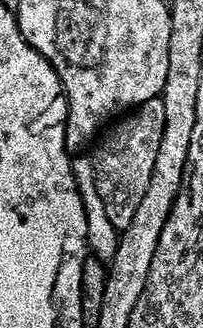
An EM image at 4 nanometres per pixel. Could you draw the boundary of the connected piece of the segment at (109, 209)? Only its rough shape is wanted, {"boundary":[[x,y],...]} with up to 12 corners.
{"boundary":[[144,102],[92,147],[92,189],[120,232],[147,192],[165,127]]}

